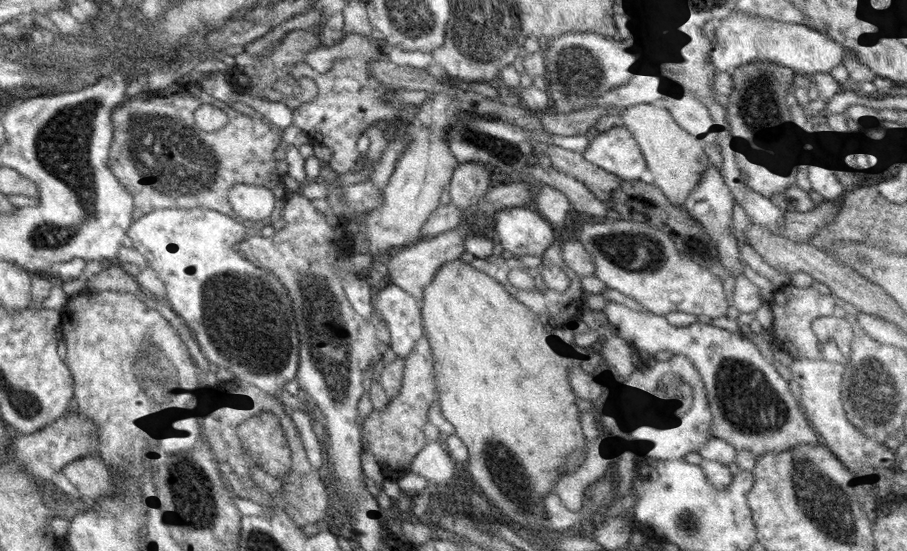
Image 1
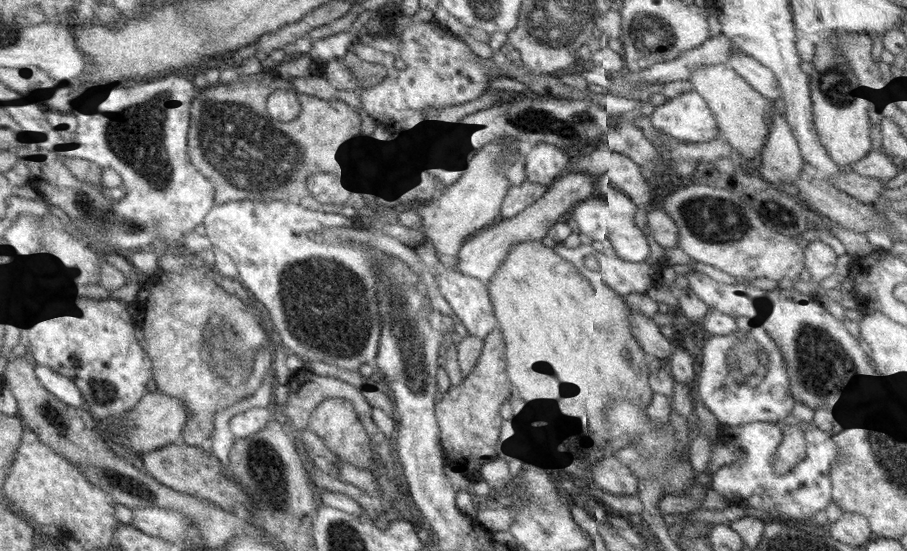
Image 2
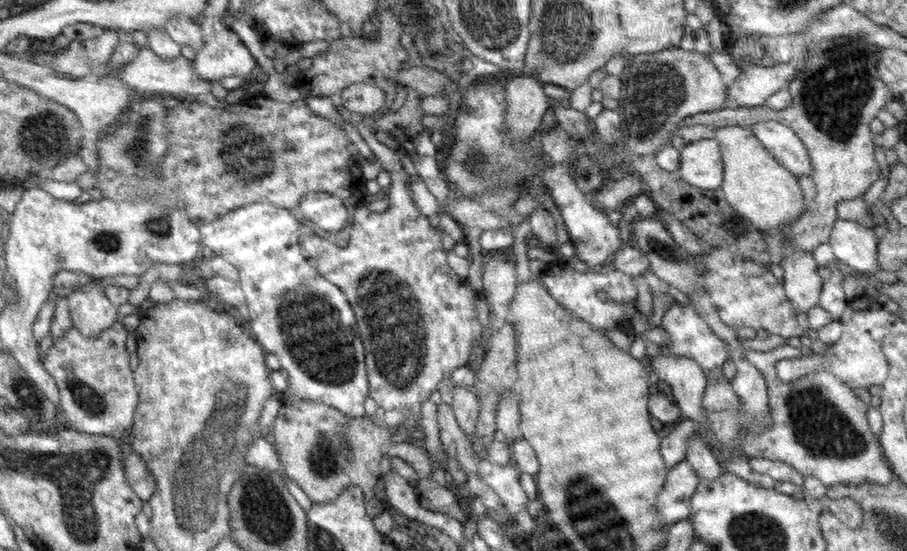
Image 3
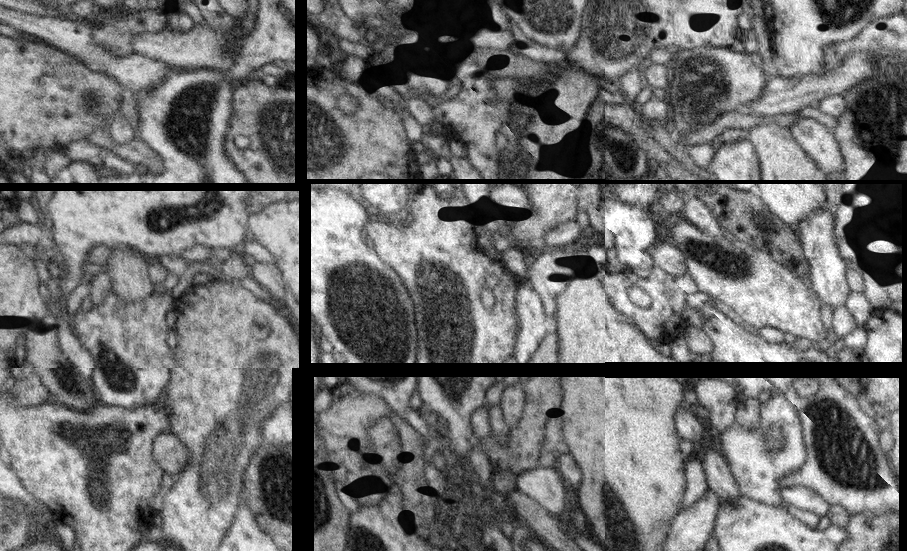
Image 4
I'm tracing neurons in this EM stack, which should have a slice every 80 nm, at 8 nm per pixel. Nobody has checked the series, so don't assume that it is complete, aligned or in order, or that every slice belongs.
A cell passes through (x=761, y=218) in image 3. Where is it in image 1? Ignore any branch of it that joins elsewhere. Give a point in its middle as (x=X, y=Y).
(x=679, y=161)

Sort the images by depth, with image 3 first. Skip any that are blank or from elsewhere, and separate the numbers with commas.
3, 4, 1, 2

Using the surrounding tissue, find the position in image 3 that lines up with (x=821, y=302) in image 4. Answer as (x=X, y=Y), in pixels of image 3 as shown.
(x=795, y=297)

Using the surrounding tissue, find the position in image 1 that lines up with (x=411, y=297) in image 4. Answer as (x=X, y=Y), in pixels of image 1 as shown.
(x=286, y=305)

